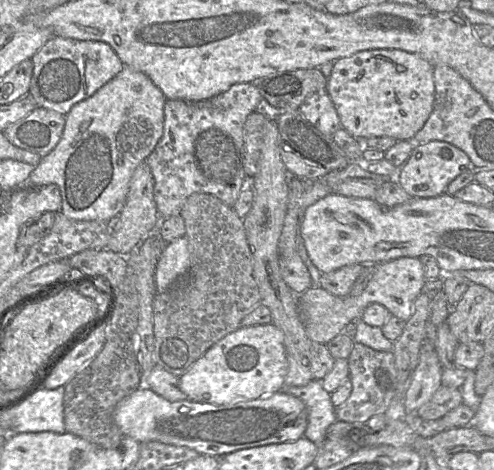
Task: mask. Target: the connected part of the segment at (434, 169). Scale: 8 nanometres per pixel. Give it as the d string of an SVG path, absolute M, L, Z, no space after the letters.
M445 141L416 144L408 160L398 169L397 183L414 198L434 198L446 192L448 185L462 173L472 169L468 155Z

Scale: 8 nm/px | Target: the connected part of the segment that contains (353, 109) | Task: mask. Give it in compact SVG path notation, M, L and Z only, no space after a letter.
M372 49L333 62L326 91L338 113L341 127L354 138L391 137L412 140L433 111L435 101L434 66L421 56L399 49Z

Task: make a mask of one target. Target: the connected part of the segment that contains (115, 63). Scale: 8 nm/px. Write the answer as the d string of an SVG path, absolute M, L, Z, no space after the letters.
M60 36L49 39L31 60L33 74L28 94L37 107L53 110L64 116L75 104L91 97L124 68L124 64L109 44Z

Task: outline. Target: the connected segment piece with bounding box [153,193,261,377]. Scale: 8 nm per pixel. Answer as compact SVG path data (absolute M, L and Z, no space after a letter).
M193 193L180 214L185 222L191 265L165 292L157 293L153 302L155 362L176 377L183 376L209 348L241 327L242 319L261 303L244 222L233 208L214 195Z

